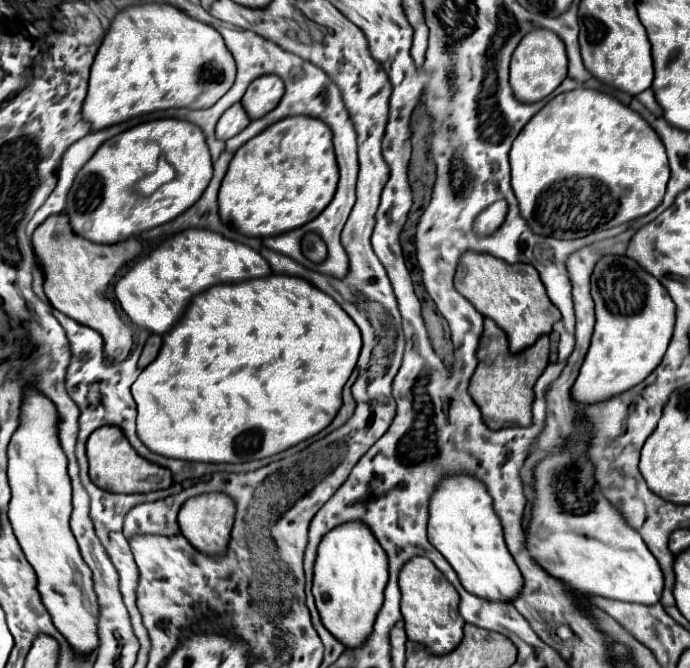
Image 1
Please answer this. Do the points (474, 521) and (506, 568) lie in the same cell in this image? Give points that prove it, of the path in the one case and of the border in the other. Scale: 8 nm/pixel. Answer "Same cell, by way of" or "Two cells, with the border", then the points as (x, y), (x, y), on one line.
Same cell, by way of (480, 526), (498, 571)

